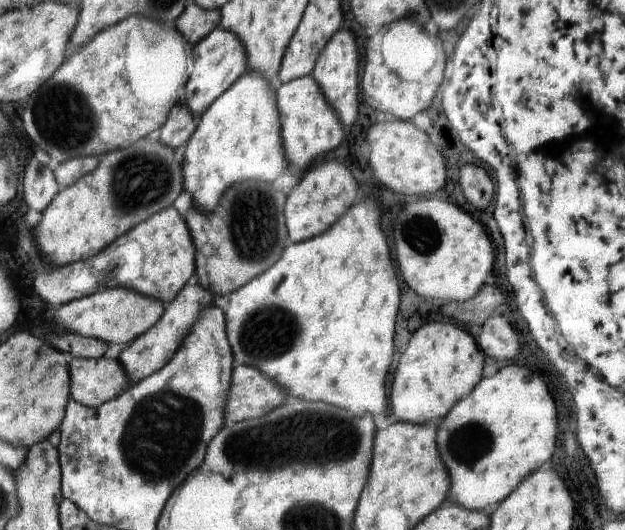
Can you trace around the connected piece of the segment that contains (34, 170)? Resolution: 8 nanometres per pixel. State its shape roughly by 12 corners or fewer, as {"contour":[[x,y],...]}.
{"contour":[[35,158],[22,181],[29,209],[43,213],[61,188]]}

